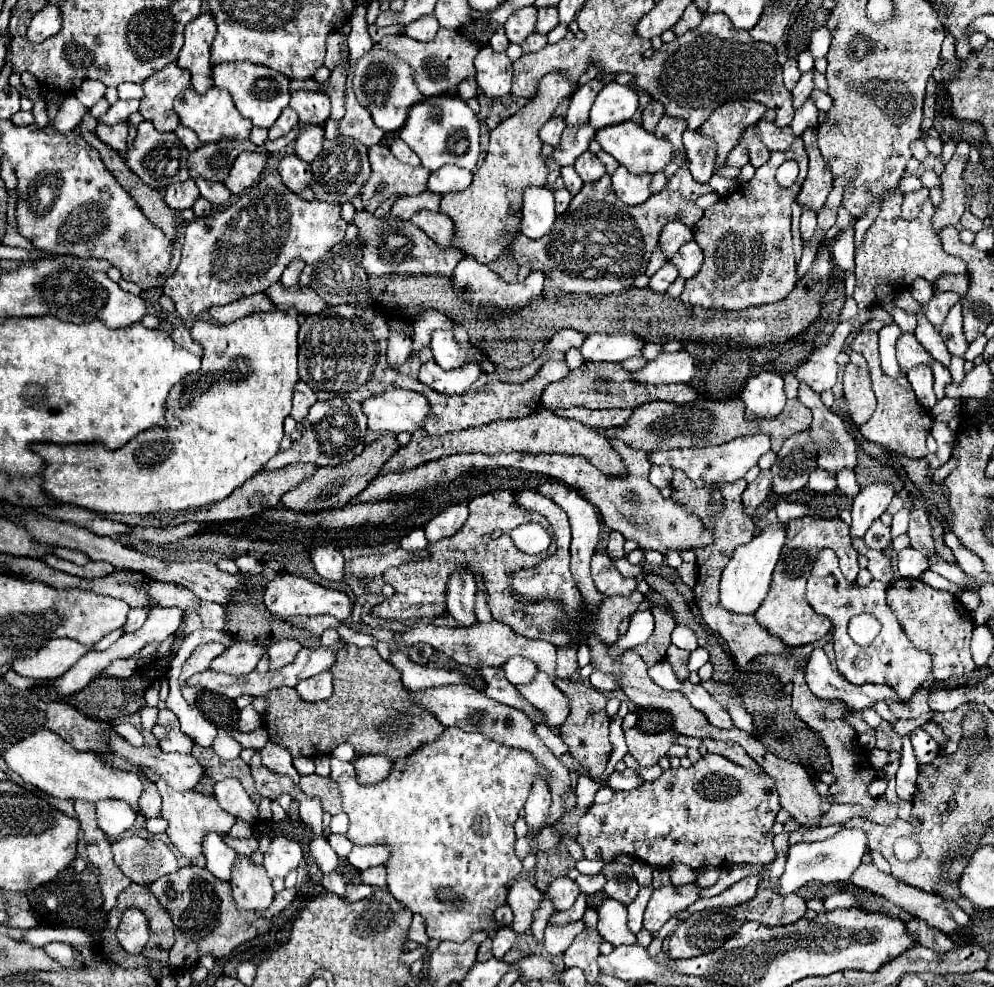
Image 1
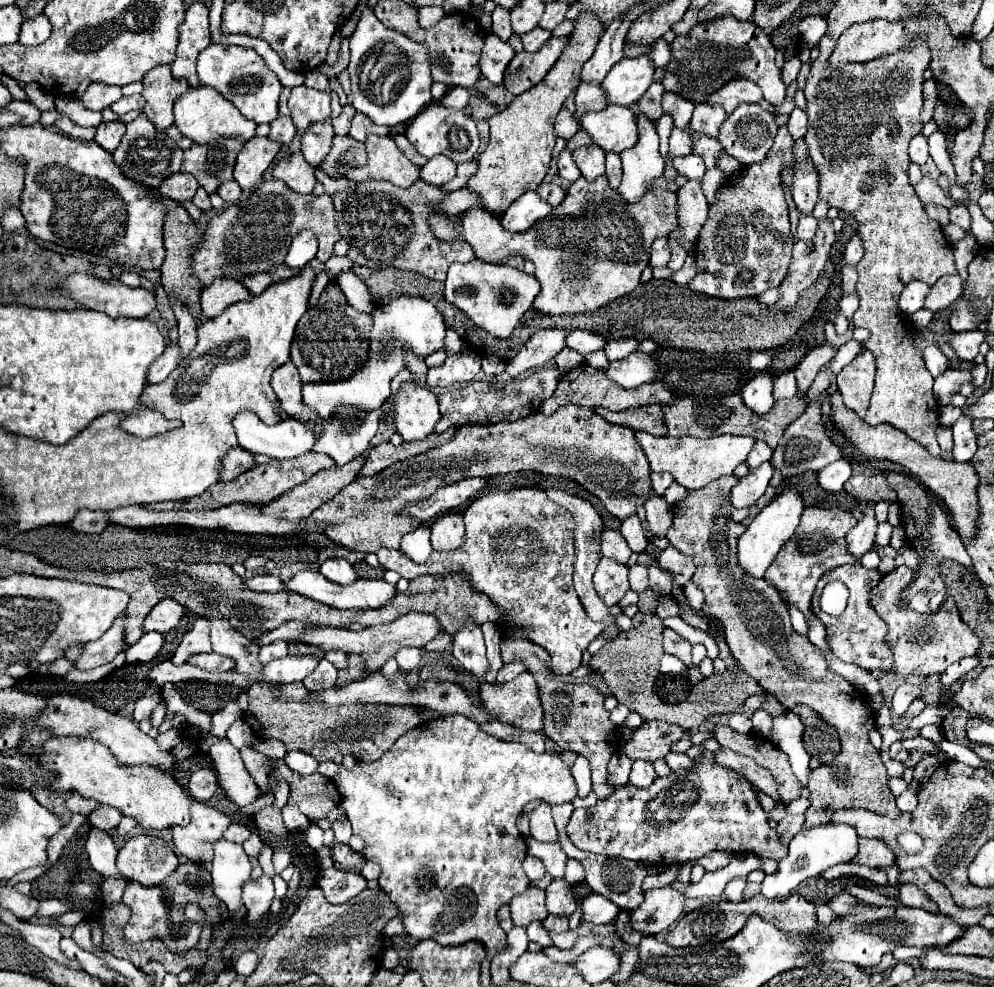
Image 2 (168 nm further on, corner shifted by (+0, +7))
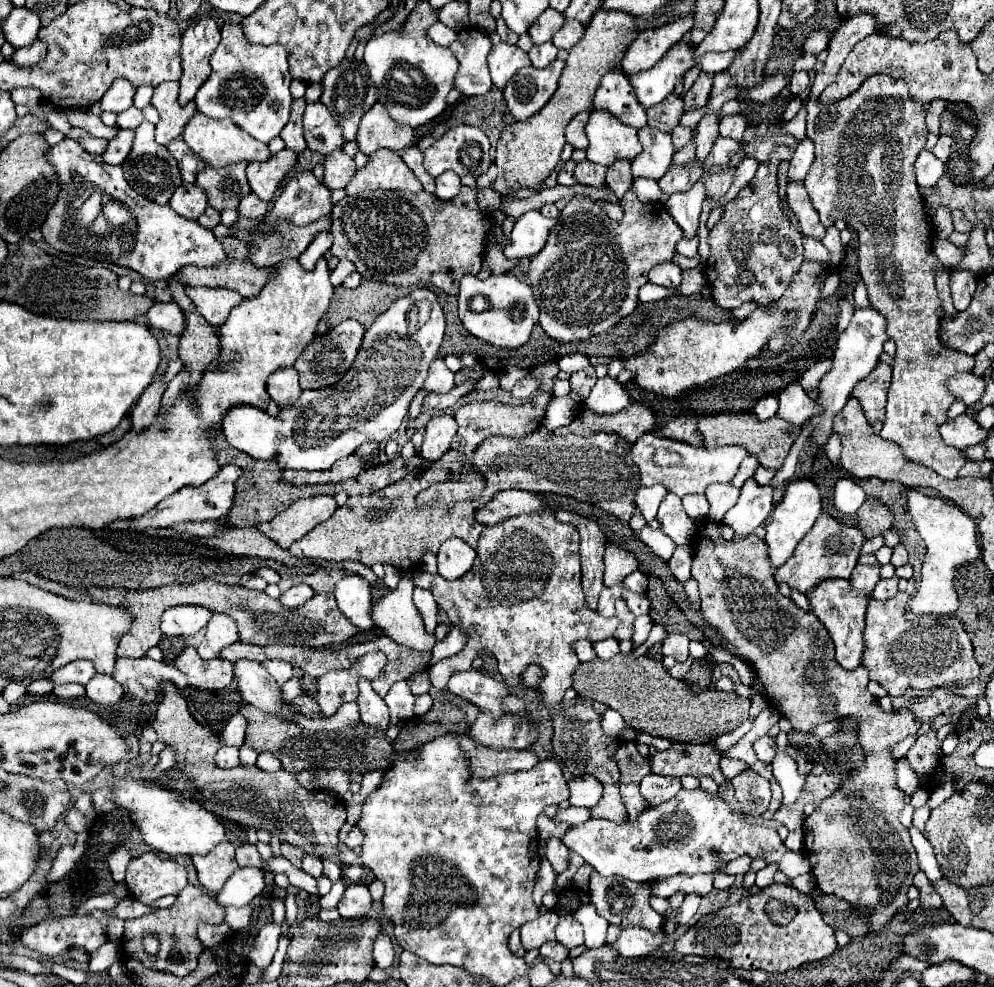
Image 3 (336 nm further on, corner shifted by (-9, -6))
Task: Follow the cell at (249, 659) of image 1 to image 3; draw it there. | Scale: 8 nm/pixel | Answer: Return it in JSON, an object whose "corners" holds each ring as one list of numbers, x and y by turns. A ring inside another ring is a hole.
{"corners":[[186,646,182,654,176,656,174,666,188,676,190,686,204,690,220,690,234,678,234,666,228,660,202,660,192,646]]}

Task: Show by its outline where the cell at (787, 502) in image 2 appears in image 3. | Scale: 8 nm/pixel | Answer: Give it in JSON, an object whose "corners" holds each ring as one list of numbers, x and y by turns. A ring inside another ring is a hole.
{"corners":[[796,480,790,482,782,502,774,508,772,518,766,526,766,544,768,544,768,556,772,560,772,568,780,568,792,554,796,544,808,534,808,530,814,526,818,514,822,510,822,502,820,502,820,490,812,480]]}

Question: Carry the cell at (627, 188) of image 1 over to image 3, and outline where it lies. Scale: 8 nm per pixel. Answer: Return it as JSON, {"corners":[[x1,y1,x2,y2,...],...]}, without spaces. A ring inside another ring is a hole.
{"corners":[[646,126,638,130,638,138,642,142,642,152,632,160,634,178,652,178,660,180,670,168,674,146,668,132]]}

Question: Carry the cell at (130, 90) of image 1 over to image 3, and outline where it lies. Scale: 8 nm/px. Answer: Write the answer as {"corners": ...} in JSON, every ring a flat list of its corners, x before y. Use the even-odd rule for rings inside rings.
{"corners":[[142,86,142,88,138,88,136,98,134,98,134,106,136,106,136,108,146,108,146,106,150,106,152,94,154,94,154,86]]}

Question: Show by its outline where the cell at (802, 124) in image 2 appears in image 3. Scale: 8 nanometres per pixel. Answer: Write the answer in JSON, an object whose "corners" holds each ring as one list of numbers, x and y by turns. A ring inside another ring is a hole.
{"corners":[[804,138,798,144,798,148,796,148,796,152,794,152,792,160,790,160,788,182,804,182,812,162,814,162,814,144,808,138]]}

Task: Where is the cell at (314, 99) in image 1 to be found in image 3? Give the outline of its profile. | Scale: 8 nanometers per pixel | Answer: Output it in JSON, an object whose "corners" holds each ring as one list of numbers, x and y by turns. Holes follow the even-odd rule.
{"corners":[[308,104,304,112,304,138,310,150,328,156,330,152,344,146,340,126,334,122,330,110,320,104]]}

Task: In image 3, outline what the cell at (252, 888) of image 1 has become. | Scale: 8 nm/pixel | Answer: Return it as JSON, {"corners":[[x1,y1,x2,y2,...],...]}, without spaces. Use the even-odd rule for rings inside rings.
{"corners":[[274,922,266,924,266,926,258,932,258,936,254,938,254,946,252,946,250,954,248,954,248,960,250,960,254,966,258,966,260,970,266,968,266,966,272,962,274,954,276,954,278,938,280,938,280,926,274,924]]}

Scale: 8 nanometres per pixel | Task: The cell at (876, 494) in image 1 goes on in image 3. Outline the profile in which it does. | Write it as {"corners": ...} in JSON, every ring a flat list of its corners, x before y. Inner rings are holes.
{"corners":[[858,564,854,568,852,576,850,576,852,588,862,596,870,596,878,580,880,580,880,568,878,566,862,566,862,564]]}

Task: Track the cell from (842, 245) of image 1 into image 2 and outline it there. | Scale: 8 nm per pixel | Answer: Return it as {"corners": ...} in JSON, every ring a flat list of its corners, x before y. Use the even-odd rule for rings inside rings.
{"corners":[[843,265,841,267,841,277,843,277,843,291,849,293,855,289,855,283,857,283,857,269,851,267,851,265]]}

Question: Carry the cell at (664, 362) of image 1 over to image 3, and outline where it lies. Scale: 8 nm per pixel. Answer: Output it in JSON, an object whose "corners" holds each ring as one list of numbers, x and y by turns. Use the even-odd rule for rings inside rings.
{"corners":[[604,376,594,384,584,404,596,414,614,414,630,404,630,396,622,384,610,376]]}

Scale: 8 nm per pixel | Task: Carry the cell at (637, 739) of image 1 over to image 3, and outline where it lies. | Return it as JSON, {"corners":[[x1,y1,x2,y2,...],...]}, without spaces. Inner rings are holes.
{"corners":[[672,744,670,750,650,756,650,766,660,776,710,776,720,788,728,788,730,780,720,770,720,758,712,744]]}

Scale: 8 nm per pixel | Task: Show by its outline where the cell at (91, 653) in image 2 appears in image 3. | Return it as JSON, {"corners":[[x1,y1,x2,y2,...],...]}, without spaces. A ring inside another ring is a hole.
{"corners":[[76,660,70,662,58,670,54,670,48,680,58,686,58,684,88,684,88,680,94,676,94,664,90,660]]}

